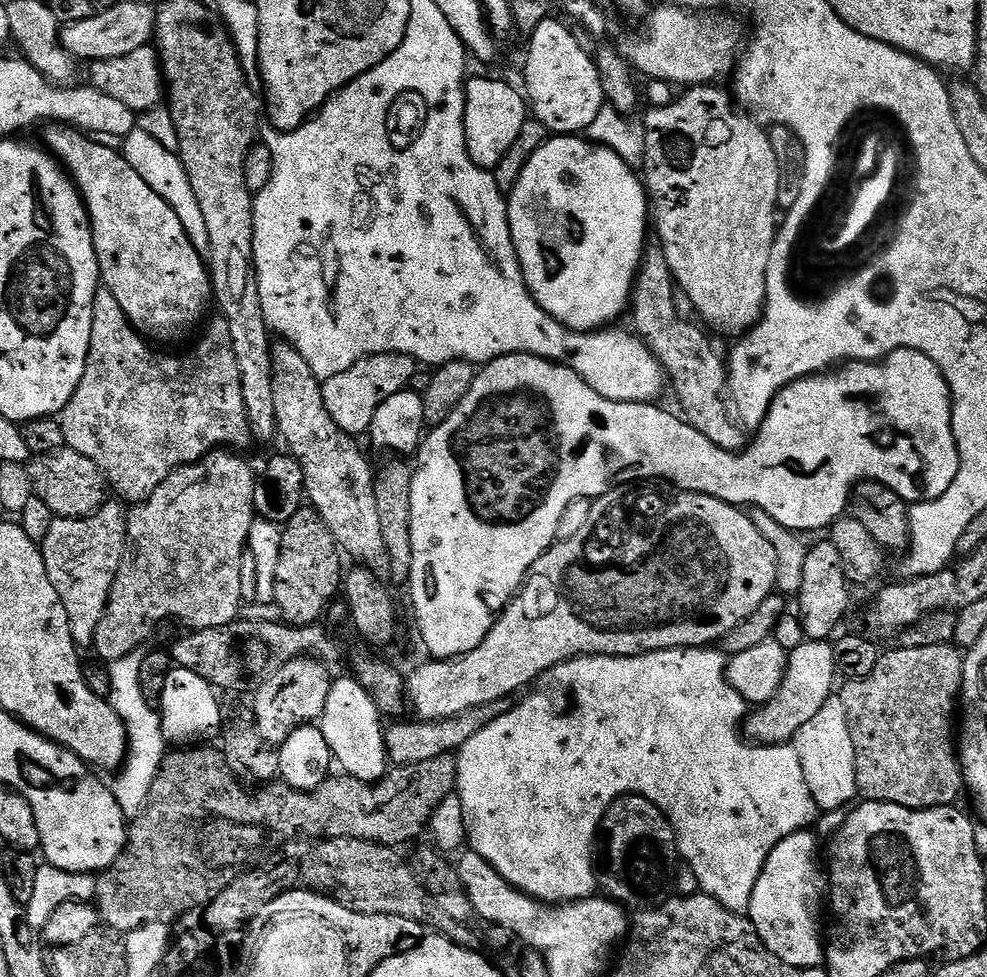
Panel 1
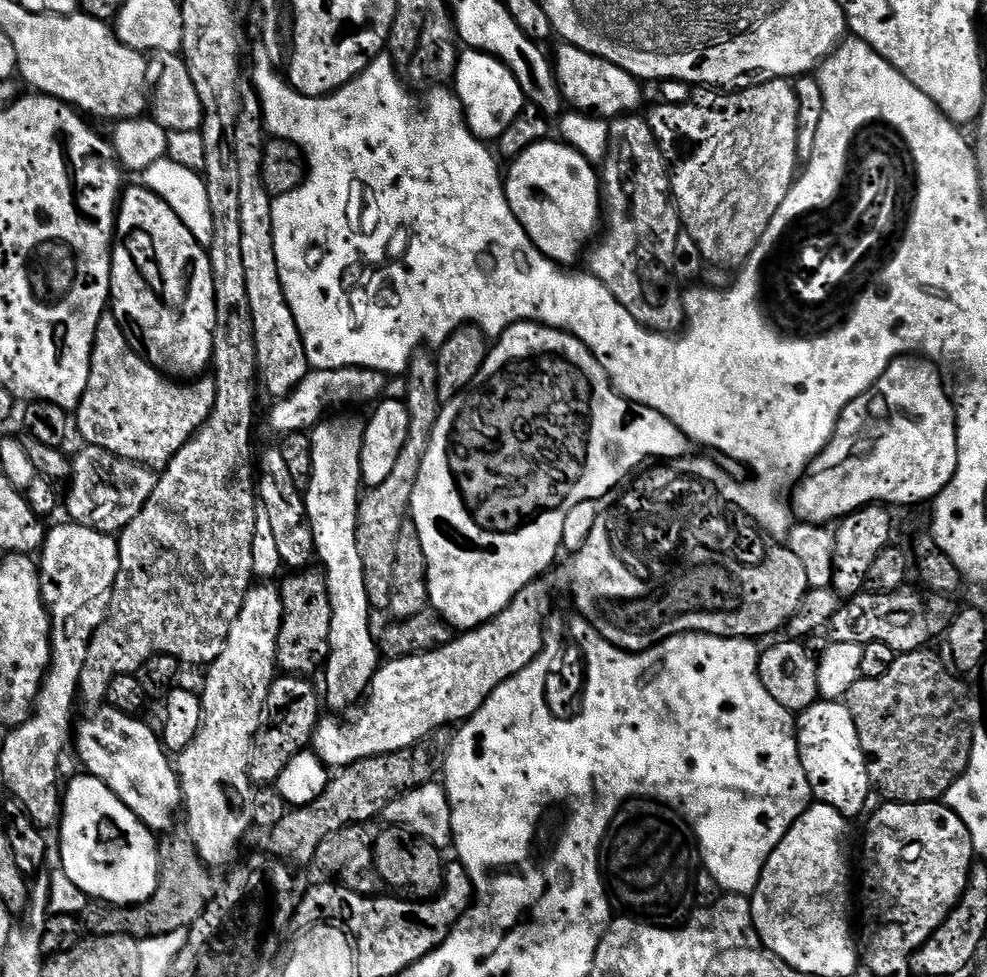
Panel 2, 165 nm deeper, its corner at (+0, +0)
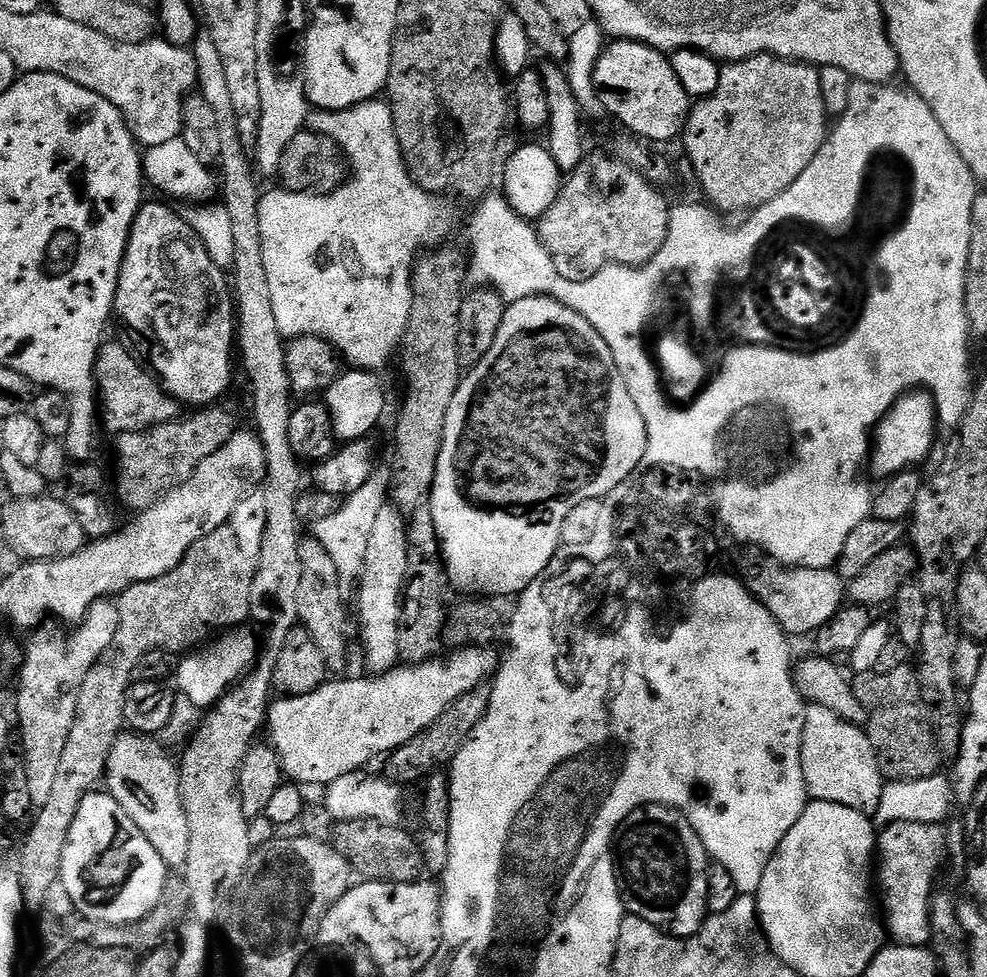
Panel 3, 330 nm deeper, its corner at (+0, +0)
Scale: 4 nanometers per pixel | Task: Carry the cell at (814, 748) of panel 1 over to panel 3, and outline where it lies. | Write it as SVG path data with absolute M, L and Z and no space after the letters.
M808 704L804 710L800 753L802 754L802 778L806 782L806 790L812 800L850 806L850 810L858 810L865 814L873 814L878 810L878 802L882 797L886 778L880 773L874 746L870 742L867 731L861 725L844 721L838 714L834 714L834 710L826 710L826 706L821 704Z

